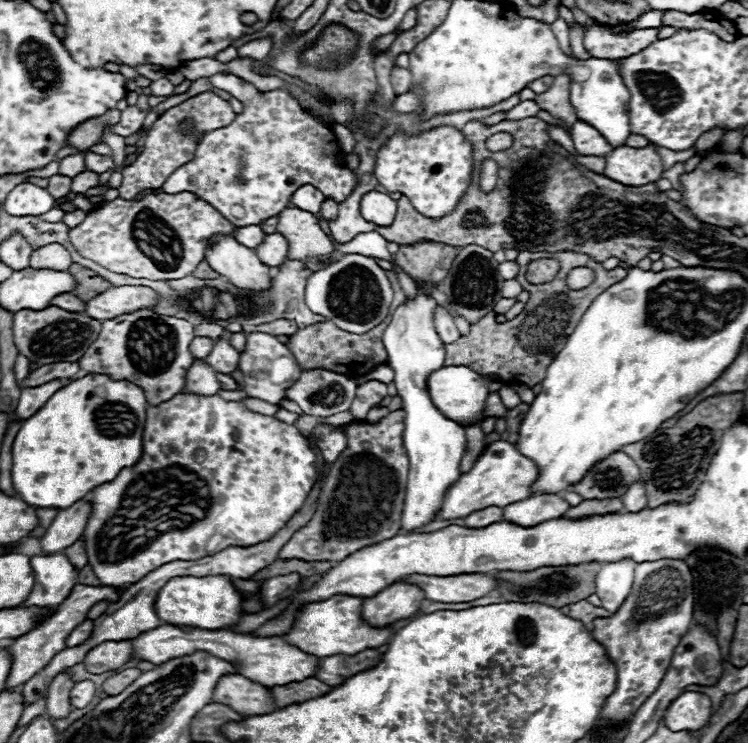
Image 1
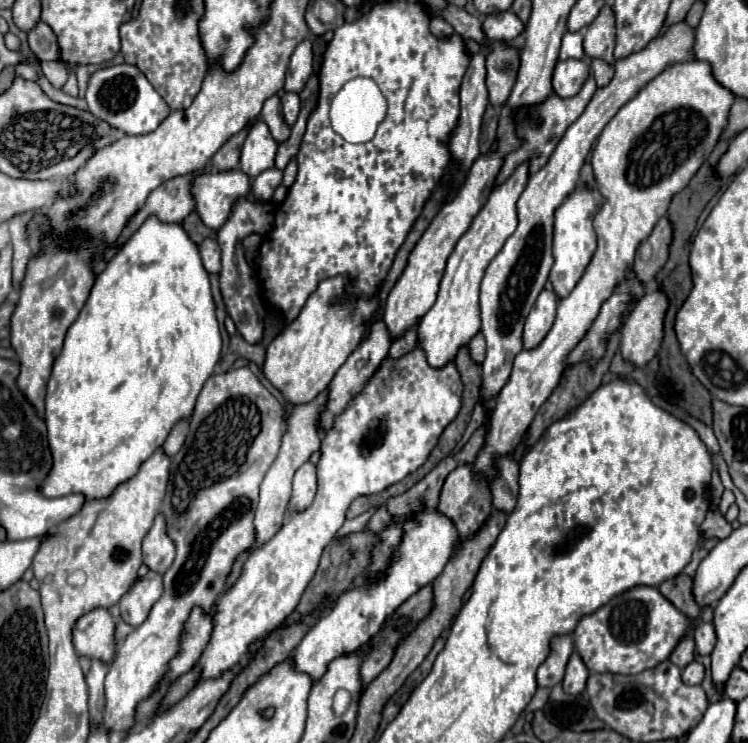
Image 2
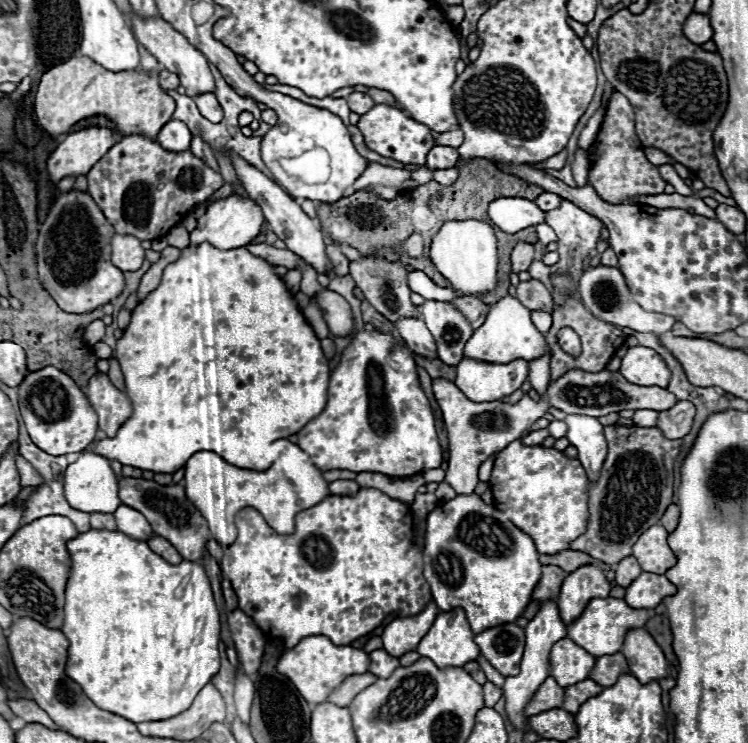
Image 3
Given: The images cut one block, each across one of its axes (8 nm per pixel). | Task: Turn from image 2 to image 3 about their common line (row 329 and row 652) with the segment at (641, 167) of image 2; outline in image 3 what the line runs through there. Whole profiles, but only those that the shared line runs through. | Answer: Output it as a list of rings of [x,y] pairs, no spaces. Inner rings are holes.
[[[564,638],[552,646],[550,652],[550,666],[552,676],[558,680],[560,686],[578,684],[580,680],[588,678],[588,672],[592,672],[592,664],[596,658],[580,648],[576,642]]]

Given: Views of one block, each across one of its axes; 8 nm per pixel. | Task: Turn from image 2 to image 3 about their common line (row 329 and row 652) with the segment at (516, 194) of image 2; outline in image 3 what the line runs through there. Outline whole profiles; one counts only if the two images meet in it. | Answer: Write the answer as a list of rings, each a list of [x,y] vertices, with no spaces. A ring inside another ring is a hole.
[[[462,608],[440,612],[428,634],[420,640],[416,652],[430,658],[440,670],[462,668],[478,658],[480,648],[474,644],[474,632]]]

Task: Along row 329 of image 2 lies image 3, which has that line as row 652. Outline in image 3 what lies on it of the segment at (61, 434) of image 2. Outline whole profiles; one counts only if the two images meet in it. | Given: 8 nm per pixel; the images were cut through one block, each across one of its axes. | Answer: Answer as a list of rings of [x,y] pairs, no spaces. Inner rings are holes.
[[[88,530],[78,534],[68,542],[68,552],[72,556],[72,574],[68,578],[66,586],[66,606],[64,606],[64,626],[62,632],[70,640],[68,648],[68,666],[66,674],[78,682],[84,690],[84,694],[102,710],[114,712],[134,724],[140,722],[158,722],[158,720],[168,720],[172,716],[178,716],[180,712],[188,710],[196,694],[214,678],[214,674],[220,668],[220,652],[218,652],[218,642],[220,642],[220,618],[218,610],[212,598],[210,582],[204,572],[204,566],[198,562],[180,562],[180,564],[168,564],[162,560],[158,554],[154,554],[146,542],[134,540],[122,532],[110,532],[110,530]]]

